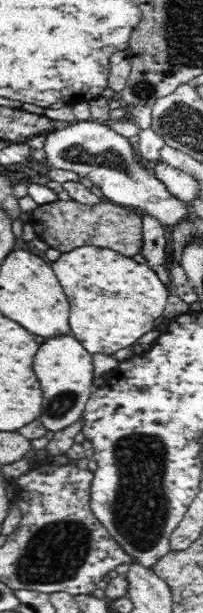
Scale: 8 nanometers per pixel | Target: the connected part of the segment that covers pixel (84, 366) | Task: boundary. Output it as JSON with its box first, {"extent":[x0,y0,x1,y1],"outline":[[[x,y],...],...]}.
{"extent":[34,335,94,433],"outline":[[[71,335],[52,337],[44,345],[40,345],[34,359],[34,371],[44,391],[44,411],[39,418],[47,430],[55,433],[76,423],[83,416],[86,402],[94,389],[92,359],[93,355]]]}

